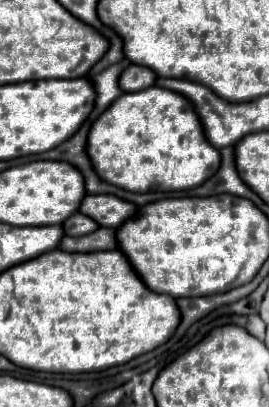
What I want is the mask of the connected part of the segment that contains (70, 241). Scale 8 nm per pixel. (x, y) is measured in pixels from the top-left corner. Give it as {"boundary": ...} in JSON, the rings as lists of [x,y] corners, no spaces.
{"boundary":[[[98,228],[96,232],[80,238],[66,236],[60,244],[60,250],[66,252],[94,252],[94,250],[116,250],[116,248],[118,240],[114,228]]]}

